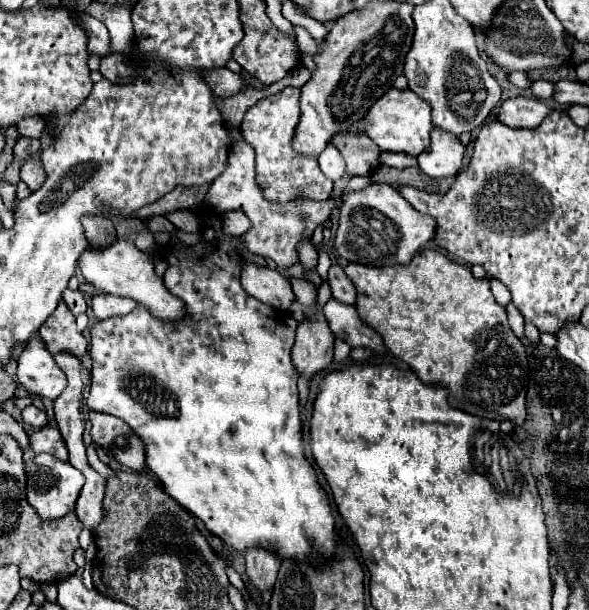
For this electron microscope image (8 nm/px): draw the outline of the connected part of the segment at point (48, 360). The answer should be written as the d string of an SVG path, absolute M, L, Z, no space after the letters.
M39 333L29 339L17 363L17 379L29 393L41 395L45 399L57 399L61 391L65 391L65 373L55 363L53 355L47 351Z

